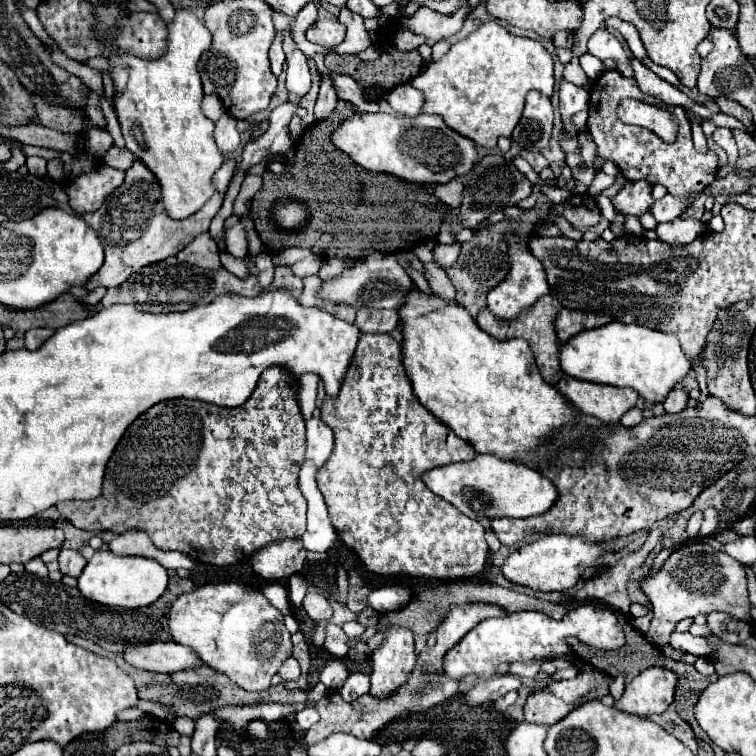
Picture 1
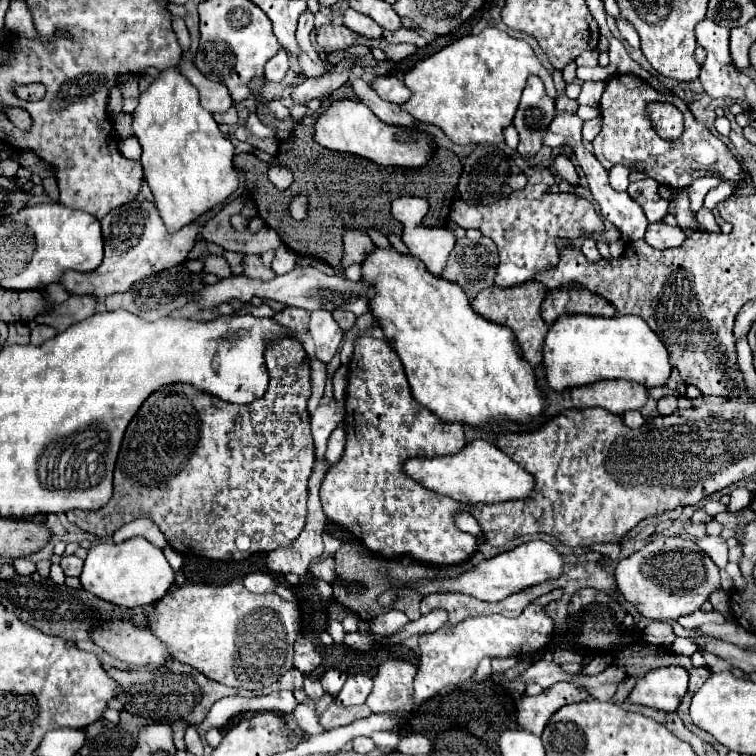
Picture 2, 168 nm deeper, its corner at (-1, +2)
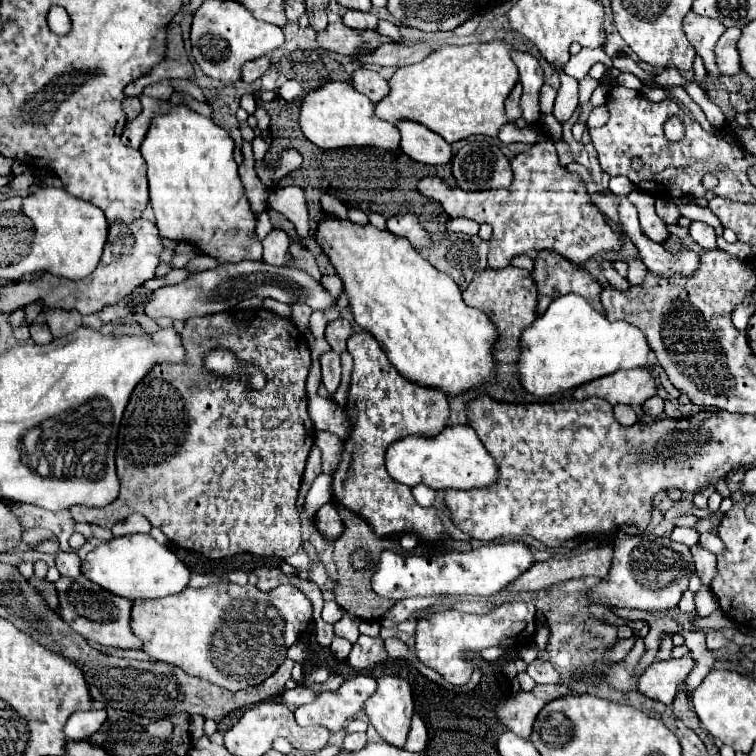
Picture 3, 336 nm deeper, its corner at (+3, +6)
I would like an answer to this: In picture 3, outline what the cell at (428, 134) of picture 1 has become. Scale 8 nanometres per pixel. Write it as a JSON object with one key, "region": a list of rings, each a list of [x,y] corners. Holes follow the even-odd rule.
{"region":[[[327,81],[321,87],[309,91],[299,109],[299,125],[305,137],[321,149],[337,147],[381,147],[397,149],[397,127],[393,123],[381,121],[373,113],[373,103],[357,93],[349,83]]]}

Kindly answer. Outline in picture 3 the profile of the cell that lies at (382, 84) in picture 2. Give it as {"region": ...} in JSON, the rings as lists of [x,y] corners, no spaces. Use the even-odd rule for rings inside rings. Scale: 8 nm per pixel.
{"region":[[[357,69],[355,77],[351,75],[351,85],[355,87],[355,91],[367,95],[373,103],[381,101],[389,93],[389,83],[379,73],[369,69]]]}

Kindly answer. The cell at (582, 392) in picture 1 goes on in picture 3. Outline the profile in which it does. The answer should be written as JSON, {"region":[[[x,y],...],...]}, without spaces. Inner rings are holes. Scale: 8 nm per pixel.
{"region":[[[639,367],[639,369],[619,369],[607,377],[601,377],[601,379],[595,379],[591,383],[585,383],[581,387],[575,389],[575,399],[577,401],[583,401],[583,399],[589,399],[589,397],[601,397],[601,399],[607,399],[611,405],[641,405],[643,401],[647,401],[649,397],[653,397],[657,393],[657,379],[651,375],[651,371],[647,367]]]}

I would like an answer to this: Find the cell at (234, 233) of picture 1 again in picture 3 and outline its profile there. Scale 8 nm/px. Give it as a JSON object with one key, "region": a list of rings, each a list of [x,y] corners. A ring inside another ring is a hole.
{"region":[[[167,101],[171,111],[167,115],[159,115],[153,119],[143,143],[141,155],[147,161],[147,179],[149,179],[149,195],[151,207],[157,219],[159,235],[173,241],[187,241],[195,245],[201,253],[215,257],[219,265],[223,263],[239,263],[239,261],[261,261],[261,243],[255,237],[255,213],[249,207],[245,189],[241,185],[237,163],[233,161],[233,139],[229,133],[215,125],[209,117],[193,113],[185,105],[173,105]]]}

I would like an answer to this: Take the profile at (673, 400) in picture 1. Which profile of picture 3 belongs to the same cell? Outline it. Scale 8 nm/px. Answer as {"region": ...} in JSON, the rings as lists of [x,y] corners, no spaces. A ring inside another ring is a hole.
{"region":[[[655,395],[655,397],[651,397],[651,399],[647,399],[645,403],[643,403],[643,413],[645,415],[649,415],[649,417],[661,417],[661,413],[663,413],[663,399],[659,397],[659,395]]]}

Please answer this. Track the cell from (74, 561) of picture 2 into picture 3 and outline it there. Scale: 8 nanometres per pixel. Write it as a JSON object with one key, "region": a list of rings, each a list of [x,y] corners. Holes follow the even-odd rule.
{"region":[[[59,551],[55,567],[59,569],[61,575],[67,575],[67,577],[79,577],[81,575],[81,559],[77,553]]]}

